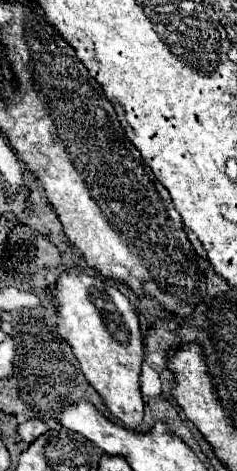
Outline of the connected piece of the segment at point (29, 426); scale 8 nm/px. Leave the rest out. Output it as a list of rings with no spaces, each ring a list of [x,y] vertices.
[[[31,418],[31,420],[19,424],[19,436],[21,436],[23,442],[27,442],[27,444],[31,444],[31,442],[37,440],[39,436],[43,436],[47,430],[49,430],[49,426],[47,426],[43,420],[37,420],[37,418]]]

